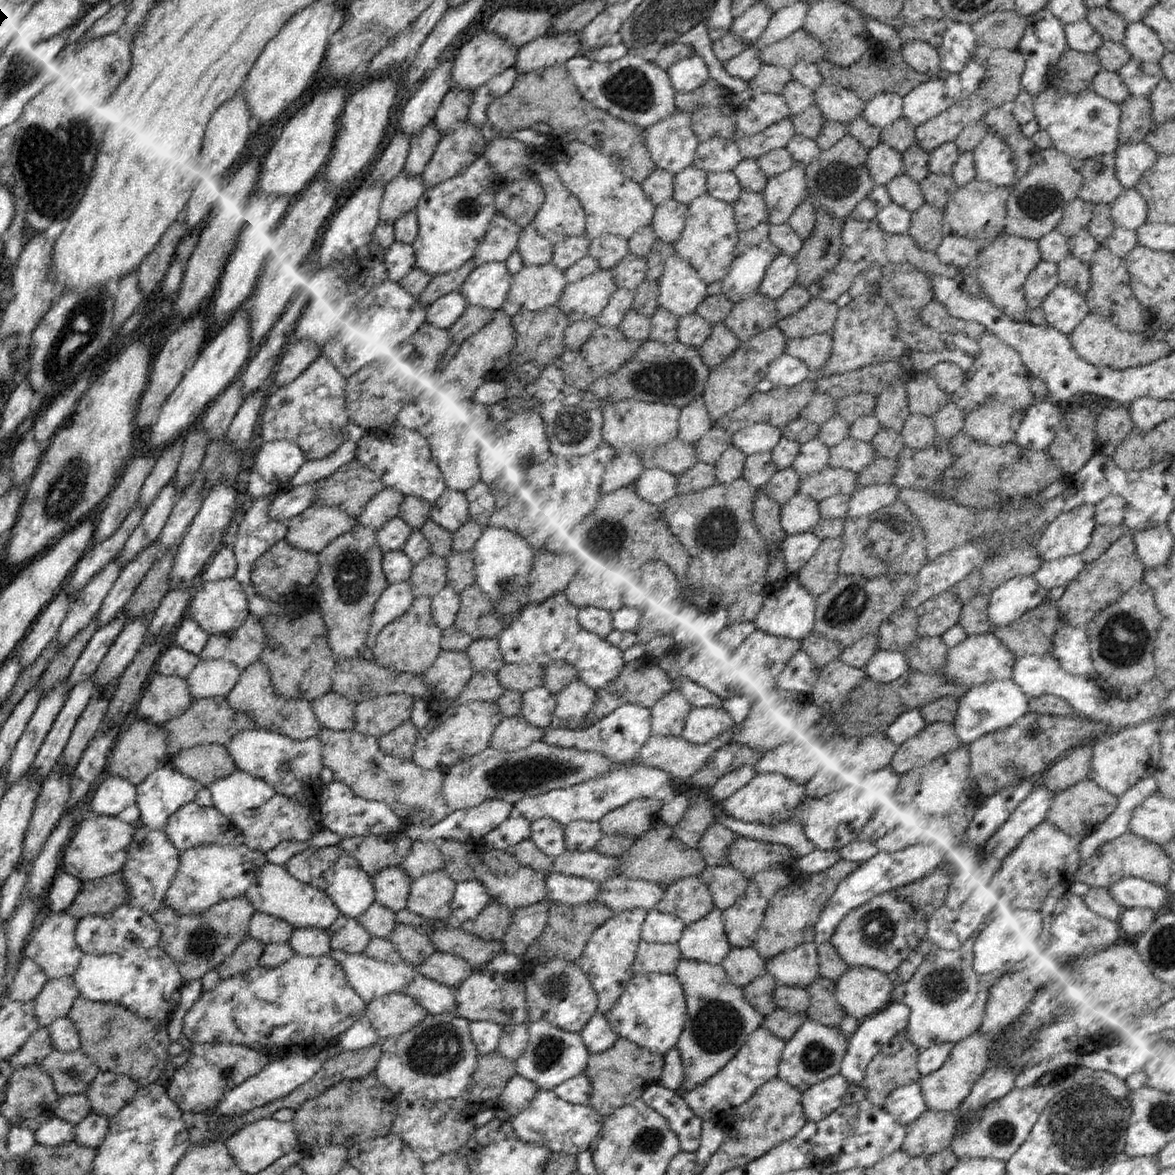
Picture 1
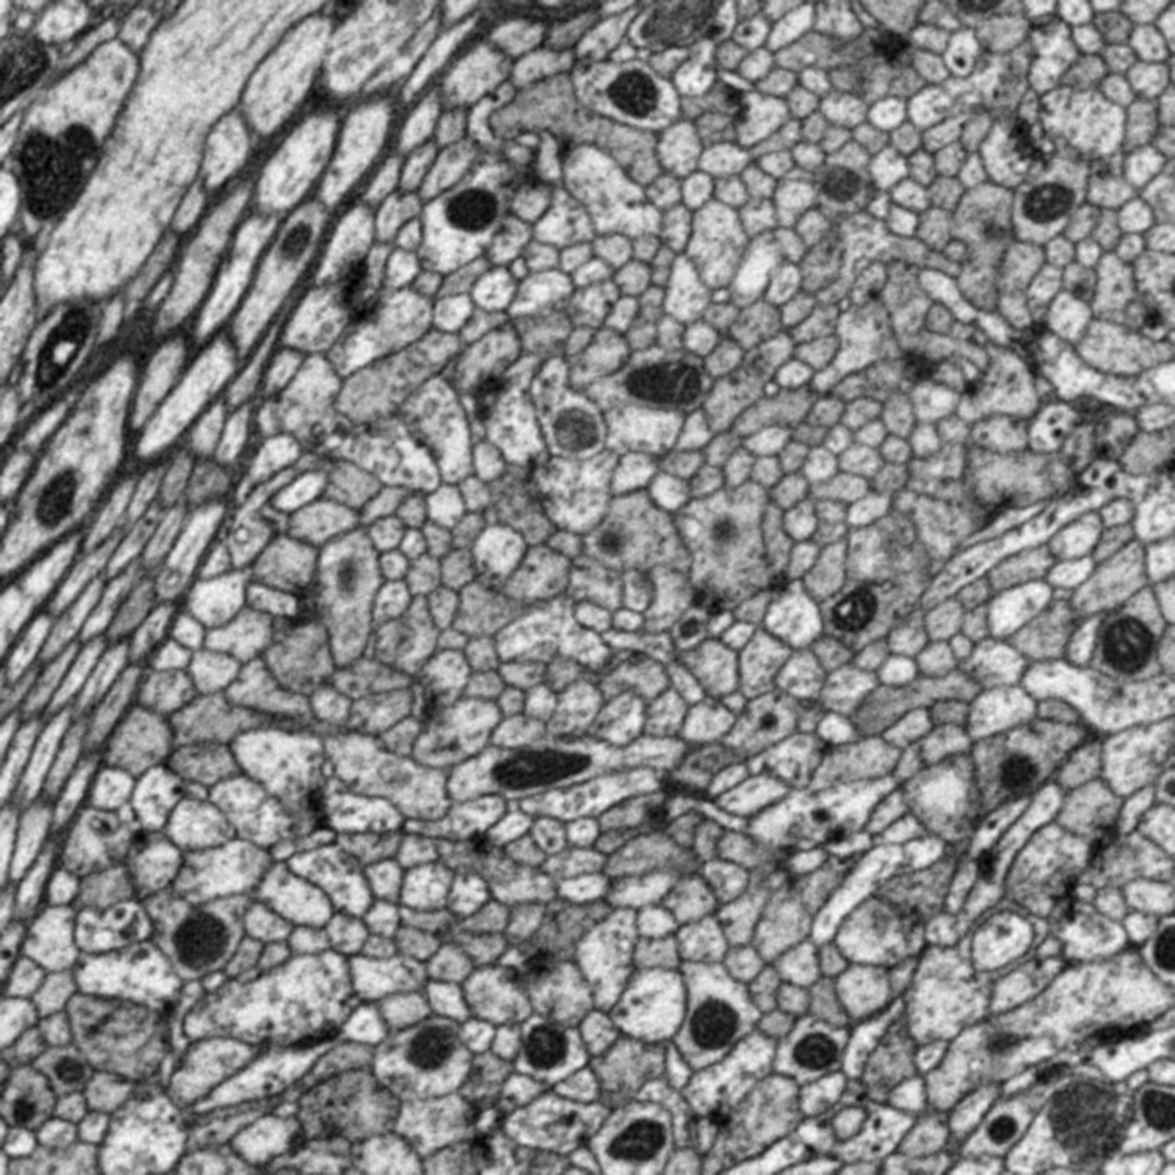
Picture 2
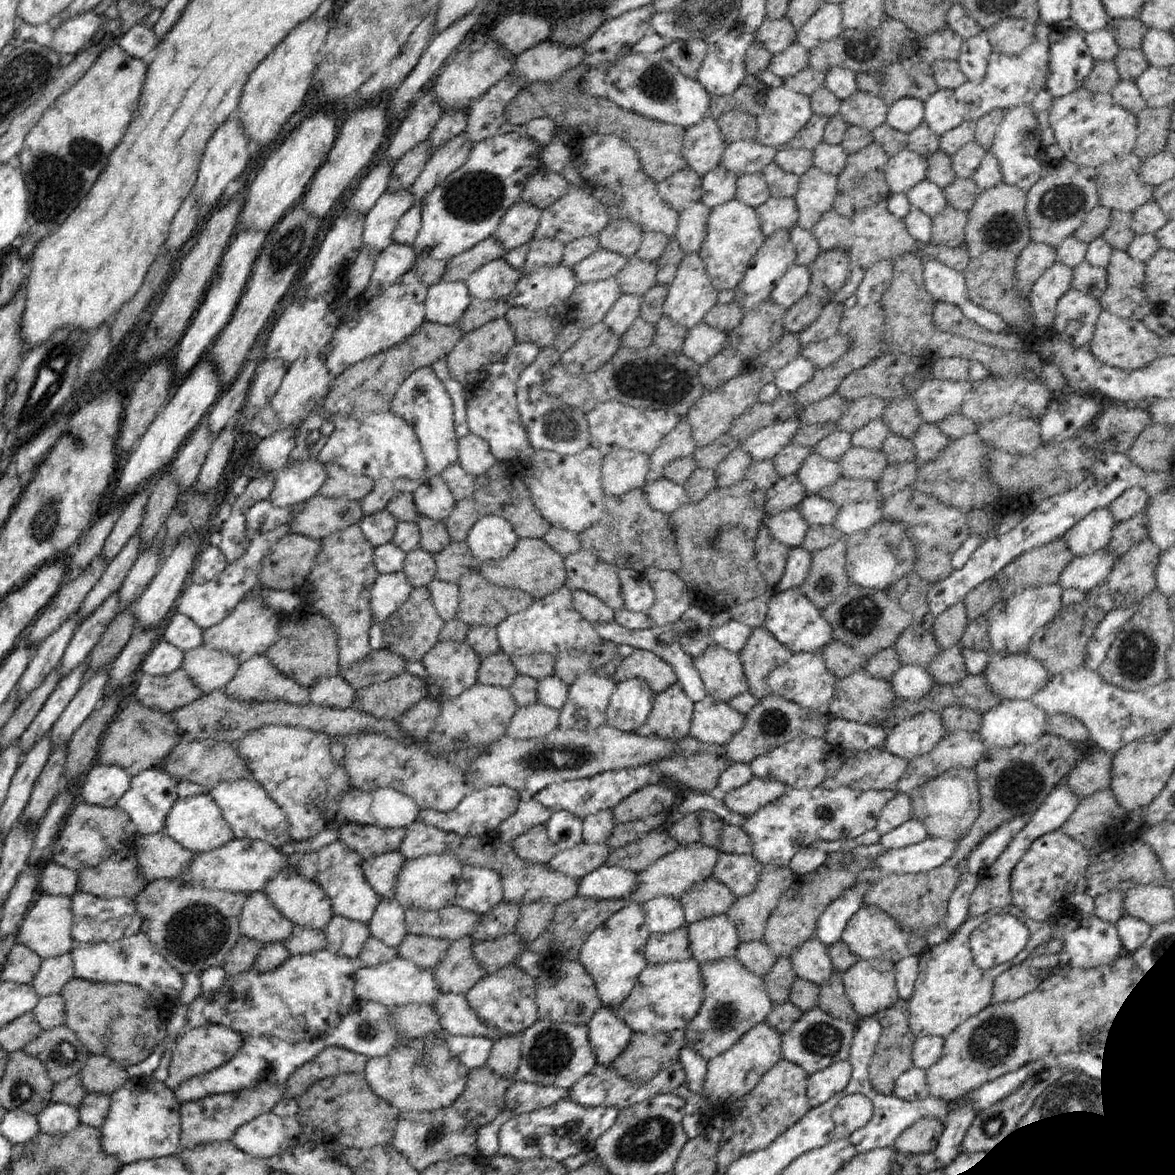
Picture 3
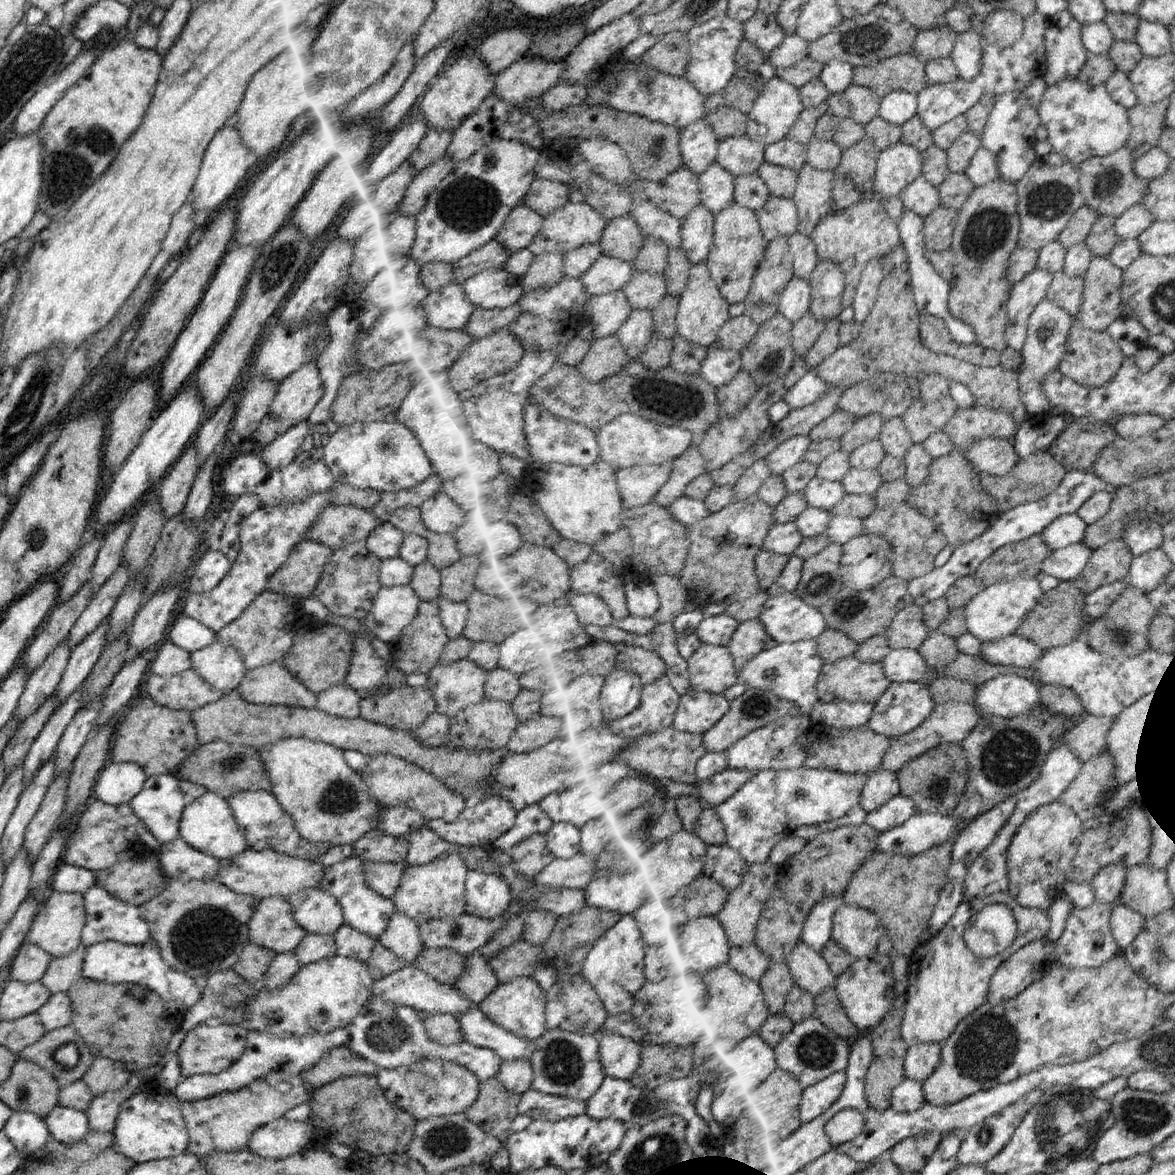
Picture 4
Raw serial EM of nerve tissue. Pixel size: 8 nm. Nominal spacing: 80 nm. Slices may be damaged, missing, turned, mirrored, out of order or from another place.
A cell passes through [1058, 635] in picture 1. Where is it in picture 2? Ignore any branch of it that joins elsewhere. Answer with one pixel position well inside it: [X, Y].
[1081, 644]

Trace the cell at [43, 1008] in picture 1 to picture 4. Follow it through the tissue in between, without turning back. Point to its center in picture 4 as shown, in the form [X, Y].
[63, 972]

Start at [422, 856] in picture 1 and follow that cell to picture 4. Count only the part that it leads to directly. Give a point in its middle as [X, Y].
[424, 847]

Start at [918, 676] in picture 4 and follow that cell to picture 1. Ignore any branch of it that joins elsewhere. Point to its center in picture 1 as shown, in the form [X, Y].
[886, 667]

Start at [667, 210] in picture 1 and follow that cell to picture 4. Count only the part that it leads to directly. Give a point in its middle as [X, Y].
[698, 228]

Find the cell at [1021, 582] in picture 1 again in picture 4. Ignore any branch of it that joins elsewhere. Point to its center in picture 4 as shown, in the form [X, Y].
[994, 614]

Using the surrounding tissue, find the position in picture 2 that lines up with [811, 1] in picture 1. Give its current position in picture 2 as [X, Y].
[815, 4]

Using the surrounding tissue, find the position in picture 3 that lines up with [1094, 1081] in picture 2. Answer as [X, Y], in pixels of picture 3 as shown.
[1080, 1078]

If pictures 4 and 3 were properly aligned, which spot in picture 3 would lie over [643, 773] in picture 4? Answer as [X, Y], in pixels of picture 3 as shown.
[660, 780]

